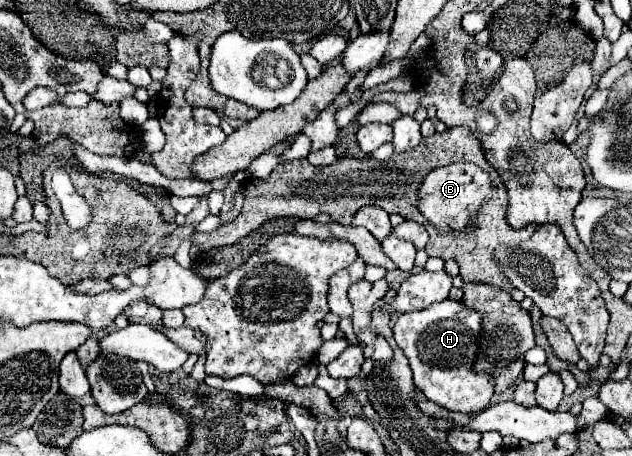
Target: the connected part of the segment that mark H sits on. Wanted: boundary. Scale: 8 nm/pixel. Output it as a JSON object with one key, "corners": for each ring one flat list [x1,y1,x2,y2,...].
{"corners":[[446,299,434,303,422,311,404,313,394,325,394,339,398,347,410,361,414,375,414,385,426,395,426,399,438,403,448,411,458,413,480,413,488,407,494,383,490,375,476,375,472,363,476,357,476,339,480,335,482,315,474,309,468,309,462,301]]}

